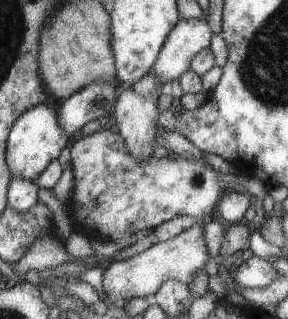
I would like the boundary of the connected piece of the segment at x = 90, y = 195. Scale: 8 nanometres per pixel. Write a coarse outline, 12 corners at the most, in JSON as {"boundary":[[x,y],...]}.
{"boundary":[[100,130],[70,149],[71,232],[111,241],[219,197],[201,160],[137,160]]}

